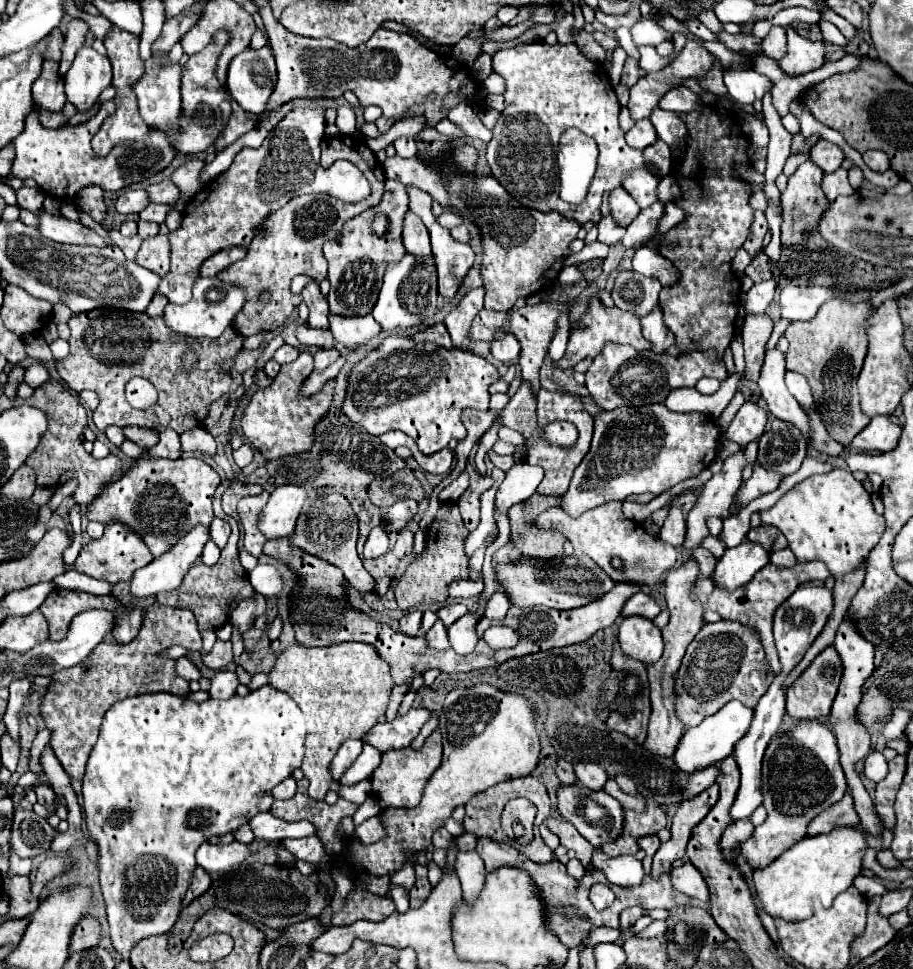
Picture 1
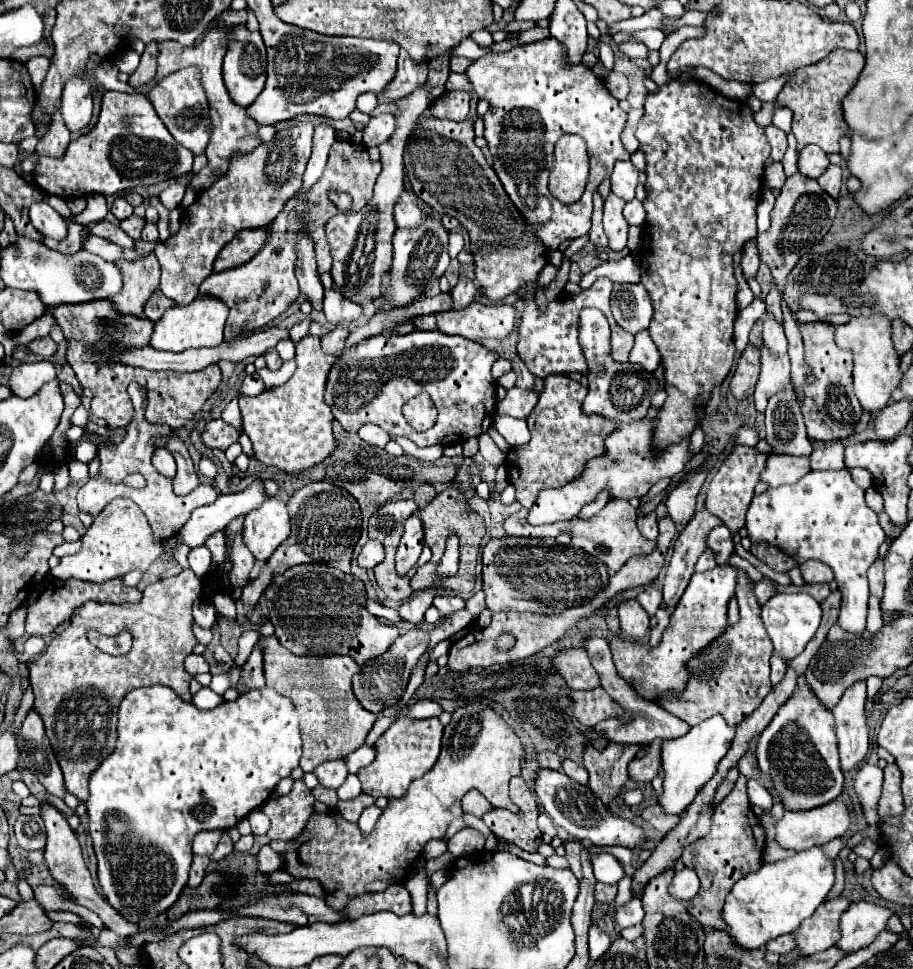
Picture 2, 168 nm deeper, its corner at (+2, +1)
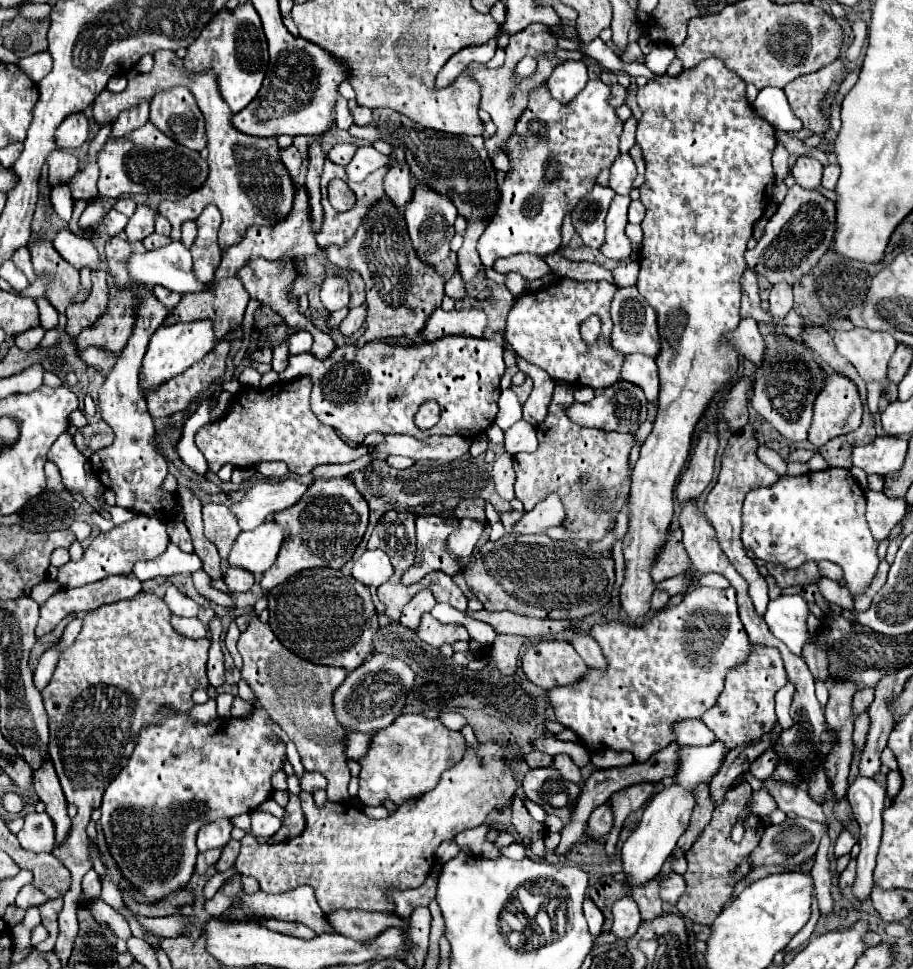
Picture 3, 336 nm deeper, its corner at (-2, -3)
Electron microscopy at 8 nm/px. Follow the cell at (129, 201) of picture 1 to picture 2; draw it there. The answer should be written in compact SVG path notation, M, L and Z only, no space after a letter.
M117 197L113 207L111 207L111 213L117 217L117 219L125 219L129 215L133 215L133 207L127 203L125 197Z

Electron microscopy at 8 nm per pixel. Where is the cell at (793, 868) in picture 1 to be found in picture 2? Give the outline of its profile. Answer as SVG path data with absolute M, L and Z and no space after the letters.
M821 845L797 851L793 857L763 863L759 871L745 875L735 883L723 907L723 919L729 925L729 935L745 949L765 947L769 939L787 935L799 927L803 919L815 913L835 885L835 859L829 859Z

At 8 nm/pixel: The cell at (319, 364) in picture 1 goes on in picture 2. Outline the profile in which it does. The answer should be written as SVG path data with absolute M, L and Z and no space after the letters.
M335 327L333 331L329 331L325 337L321 337L321 347L325 353L337 353L345 349L345 339L347 339L349 331L345 327Z

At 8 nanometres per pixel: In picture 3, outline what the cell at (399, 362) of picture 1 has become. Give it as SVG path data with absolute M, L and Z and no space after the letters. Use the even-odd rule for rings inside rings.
M503 331L495 333L491 339L485 337L443 337L437 341L421 341L419 345L403 347L403 345L385 345L371 341L365 347L357 349L355 345L339 345L333 353L321 361L313 359L309 351L299 355L289 355L289 365L279 373L281 381L289 381L301 375L309 375L313 383L311 391L311 409L317 419L325 425L331 425L343 437L353 443L363 443L369 433L405 433L417 439L425 439L429 435L461 435L467 439L479 437L497 415L497 399L499 399L499 381L505 373L503 363ZM425 401L437 401L441 407L441 419L427 431L421 431L415 425L415 413Z

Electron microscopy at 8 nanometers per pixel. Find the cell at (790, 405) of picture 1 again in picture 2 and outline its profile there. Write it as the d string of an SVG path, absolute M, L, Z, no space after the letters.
M765 315L763 343L771 355L785 355L787 353L787 339L785 339L783 327L771 315Z

